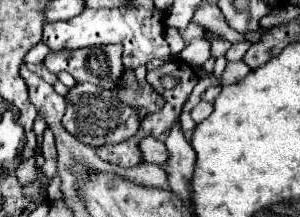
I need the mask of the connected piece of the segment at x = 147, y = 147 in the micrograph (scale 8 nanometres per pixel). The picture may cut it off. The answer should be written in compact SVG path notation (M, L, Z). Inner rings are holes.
M143 138L139 142L139 150L141 150L141 158L143 162L153 162L153 164L165 164L167 162L167 148L163 142L155 140L155 138Z

